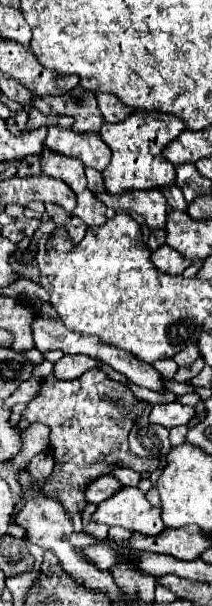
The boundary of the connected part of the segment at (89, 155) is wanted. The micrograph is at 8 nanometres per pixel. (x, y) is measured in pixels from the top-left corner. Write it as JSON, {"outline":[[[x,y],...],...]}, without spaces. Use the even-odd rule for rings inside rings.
{"outline":[[[51,126],[45,144],[57,150],[59,154],[77,158],[85,166],[95,170],[105,170],[105,166],[111,160],[111,148],[101,140],[97,132],[81,134],[81,132],[73,132],[71,128]]]}

